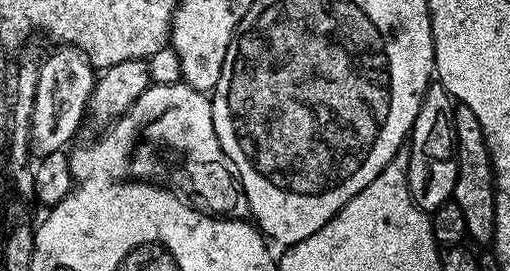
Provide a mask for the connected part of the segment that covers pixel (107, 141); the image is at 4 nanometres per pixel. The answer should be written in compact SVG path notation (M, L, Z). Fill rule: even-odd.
M181 82L151 84L144 90L144 94L140 94L140 98L136 98L136 102L126 113L103 131L106 133L99 140L92 141L87 148L78 148L69 153L70 169L75 181L90 182L95 178L105 178L110 182L160 184L181 194L207 213L223 218L245 217L248 212L246 196L240 191L238 173L235 172L228 154L224 154L220 138L216 138L210 102L211 97L207 93L197 92L195 88Z

